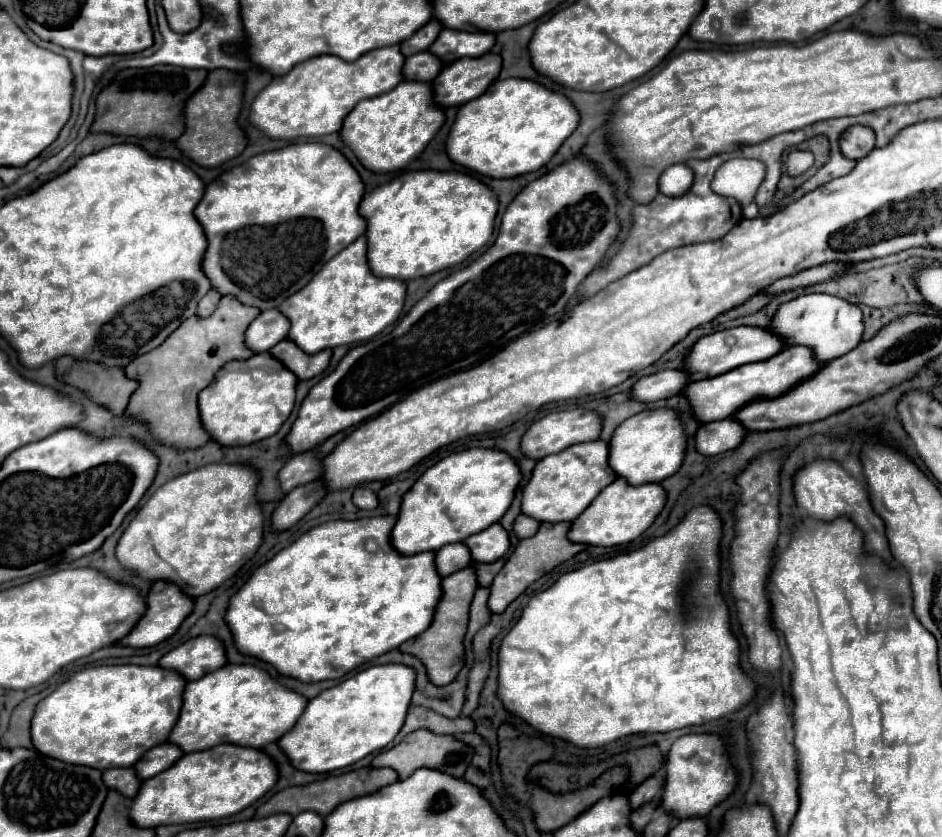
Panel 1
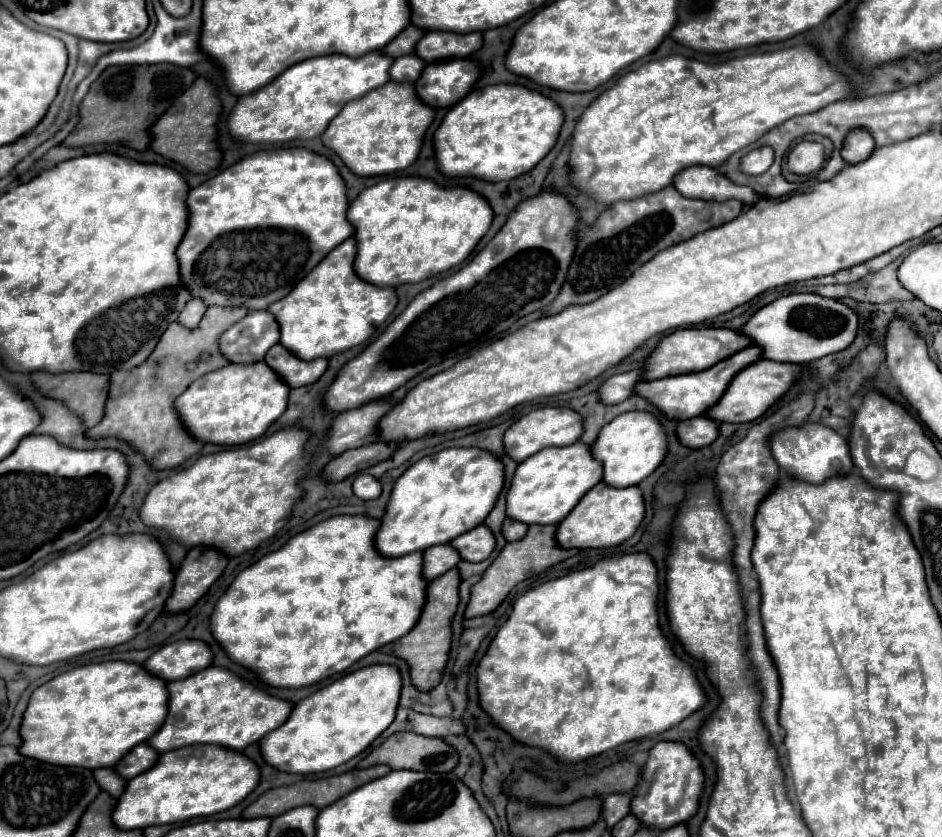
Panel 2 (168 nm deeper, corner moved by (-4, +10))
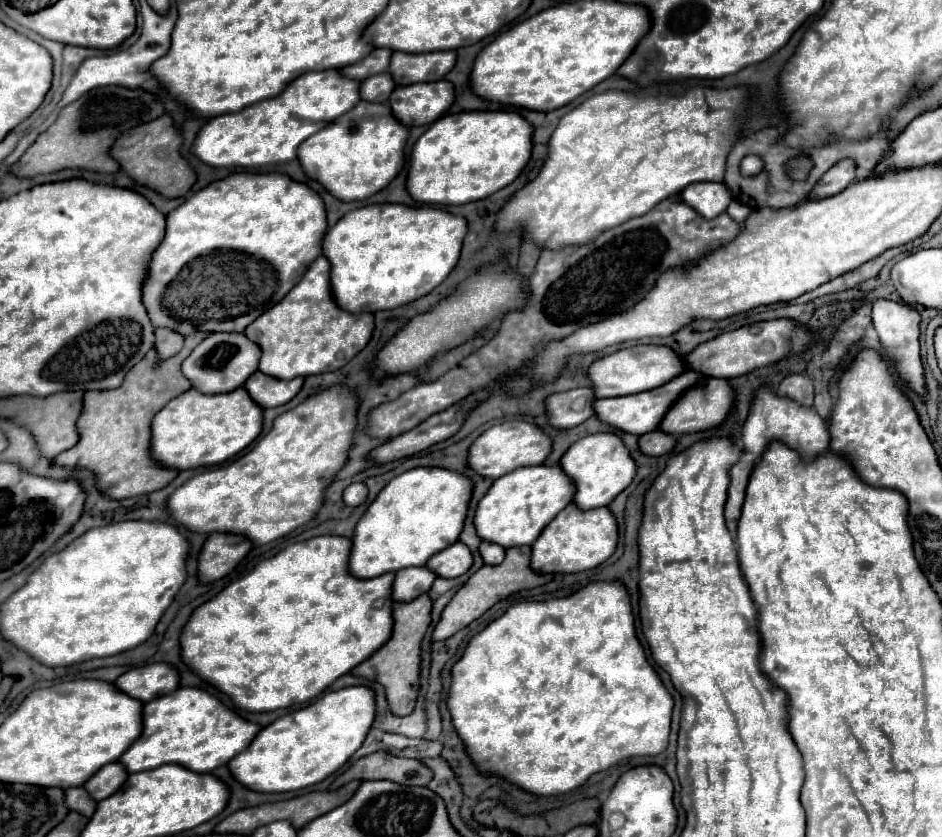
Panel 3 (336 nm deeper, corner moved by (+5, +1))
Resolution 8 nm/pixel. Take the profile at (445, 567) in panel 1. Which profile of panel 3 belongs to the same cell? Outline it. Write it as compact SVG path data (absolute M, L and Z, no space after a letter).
M425 567L401 569L401 571L395 573L395 581L393 581L393 589L391 589L391 599L395 603L413 601L417 595L427 593L433 581L435 581L435 575L429 573L429 569L425 569Z

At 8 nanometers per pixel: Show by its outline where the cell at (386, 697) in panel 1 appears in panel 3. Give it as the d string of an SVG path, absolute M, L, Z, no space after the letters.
M345 687L323 695L307 707L287 713L263 727L253 743L235 755L227 767L235 781L257 793L287 793L311 787L333 775L365 741L375 719L375 695L371 689Z

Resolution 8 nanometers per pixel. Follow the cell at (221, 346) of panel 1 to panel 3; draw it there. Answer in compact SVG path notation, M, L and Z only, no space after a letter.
M189 335L183 349L167 361L157 361L155 349L125 375L121 387L105 391L87 391L83 395L83 411L77 419L79 443L53 461L69 469L89 469L95 475L95 485L101 495L109 499L129 499L147 495L167 487L175 477L175 469L163 469L149 457L151 441L151 419L161 411L173 397L189 389L187 379L181 375L181 363L193 351L193 347L207 335Z

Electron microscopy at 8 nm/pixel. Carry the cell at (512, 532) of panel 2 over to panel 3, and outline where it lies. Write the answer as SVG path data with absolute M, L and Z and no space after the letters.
M481 543L479 551L481 551L481 557L483 557L485 565L499 565L505 557L505 549L503 547L493 547L493 543Z

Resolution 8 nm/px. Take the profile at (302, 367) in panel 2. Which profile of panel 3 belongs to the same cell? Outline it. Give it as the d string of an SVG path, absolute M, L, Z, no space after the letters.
M257 371L245 381L243 387L261 409L269 409L291 401L301 389L301 385L303 385L301 377L295 377L291 381L279 381Z

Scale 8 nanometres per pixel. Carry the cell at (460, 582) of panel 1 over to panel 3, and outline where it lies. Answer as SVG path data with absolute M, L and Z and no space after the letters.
M423 593L417 599L409 601L409 603L395 603L393 605L393 631L389 641L375 651L365 663L357 665L351 675L359 675L371 681L377 681L385 687L385 695L387 695L387 703L393 715L405 717L413 711L415 707L415 699L417 699L417 691L419 691L419 645L421 639L431 623L431 599Z

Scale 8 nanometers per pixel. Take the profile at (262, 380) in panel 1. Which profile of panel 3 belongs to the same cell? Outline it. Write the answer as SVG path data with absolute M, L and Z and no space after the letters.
M243 387L221 395L201 395L189 389L171 399L153 417L149 455L157 465L177 471L225 463L257 439L261 431L261 413L263 411Z

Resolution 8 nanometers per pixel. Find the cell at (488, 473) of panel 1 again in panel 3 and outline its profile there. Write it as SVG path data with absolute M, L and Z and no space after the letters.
M417 467L391 479L367 507L353 533L349 571L369 579L405 567L421 567L431 555L459 539L471 499L471 481L455 471Z

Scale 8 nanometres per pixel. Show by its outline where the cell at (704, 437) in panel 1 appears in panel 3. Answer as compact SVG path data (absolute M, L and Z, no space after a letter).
M651 431L651 433L645 433L639 437L641 453L651 455L651 457L659 457L659 455L669 453L673 449L673 445L675 445L675 437L665 435L661 431Z

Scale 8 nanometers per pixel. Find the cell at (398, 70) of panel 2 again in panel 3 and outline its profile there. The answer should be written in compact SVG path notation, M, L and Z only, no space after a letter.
M379 73L373 77L367 77L361 81L359 85L359 95L363 101L371 101L371 103L385 103L385 99L389 99L389 91L393 91L395 83L389 83L389 75Z

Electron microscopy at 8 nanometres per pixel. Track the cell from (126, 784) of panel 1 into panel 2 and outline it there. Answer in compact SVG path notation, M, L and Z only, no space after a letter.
M98 768L94 770L94 778L98 778L98 784L102 786L102 790L106 790L108 794L114 794L114 798L120 798L126 788L126 780L114 768Z

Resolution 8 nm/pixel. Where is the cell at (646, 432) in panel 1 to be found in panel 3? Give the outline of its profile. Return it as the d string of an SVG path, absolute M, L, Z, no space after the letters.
M597 433L579 439L565 451L559 467L575 485L573 503L585 511L609 505L635 477L635 463L615 433Z

